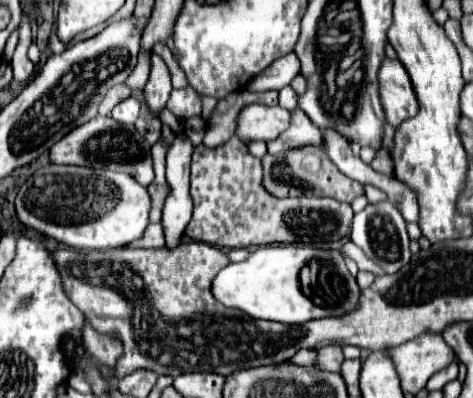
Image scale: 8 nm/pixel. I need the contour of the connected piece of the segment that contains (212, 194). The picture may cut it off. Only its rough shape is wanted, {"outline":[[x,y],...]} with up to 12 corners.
{"outline":[[232,136],[192,154],[188,238],[336,242],[352,208],[276,198]]}

